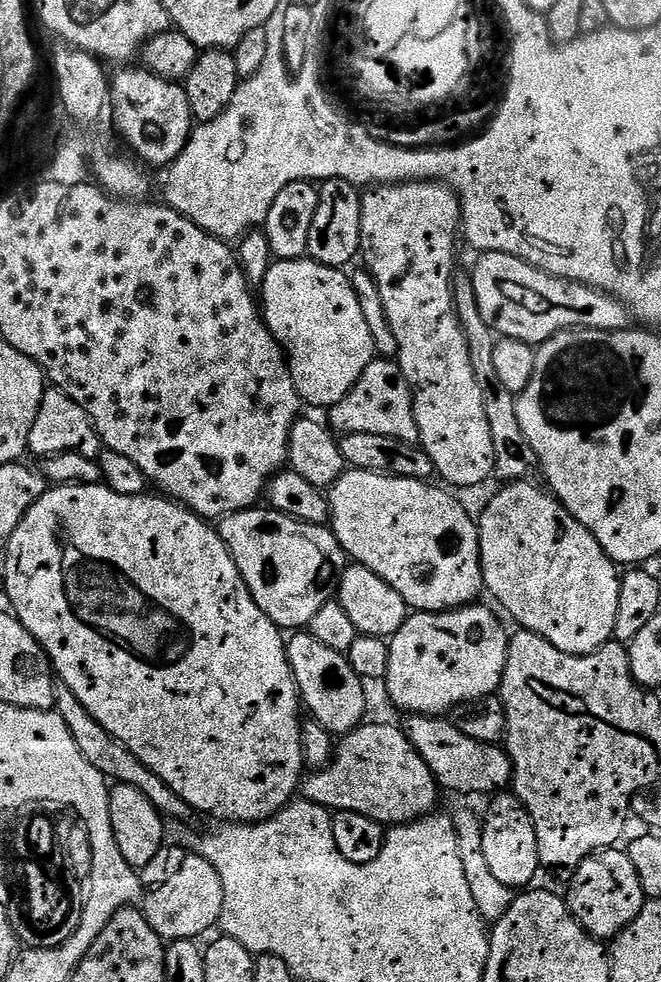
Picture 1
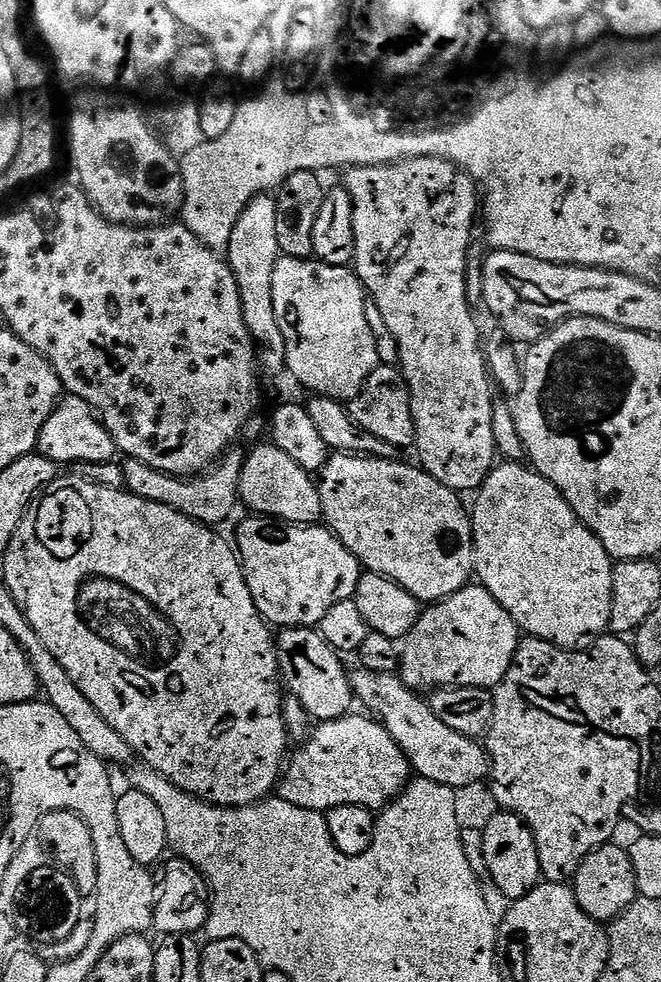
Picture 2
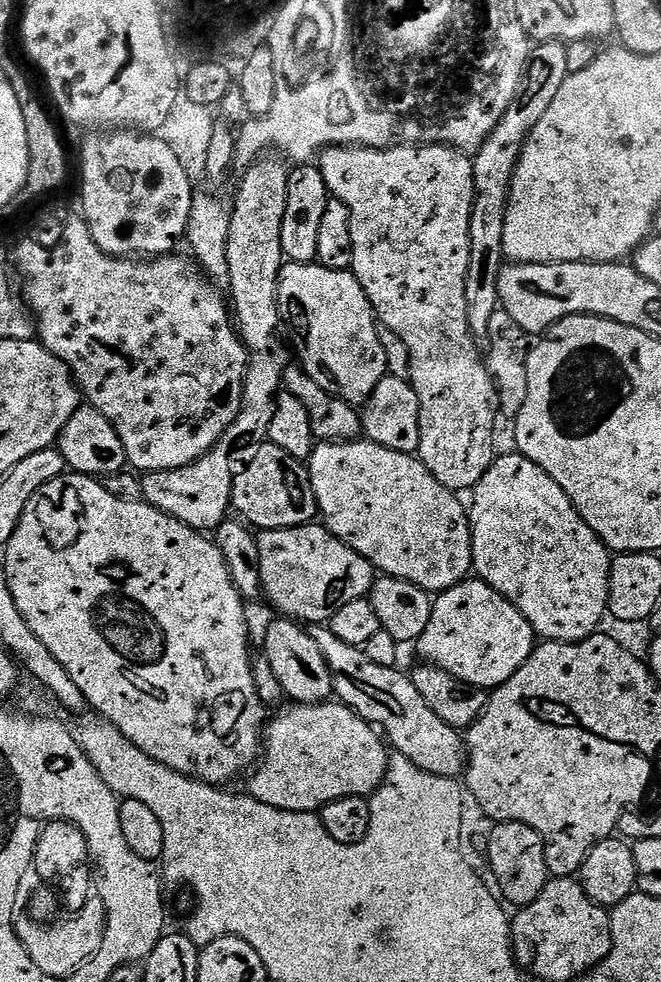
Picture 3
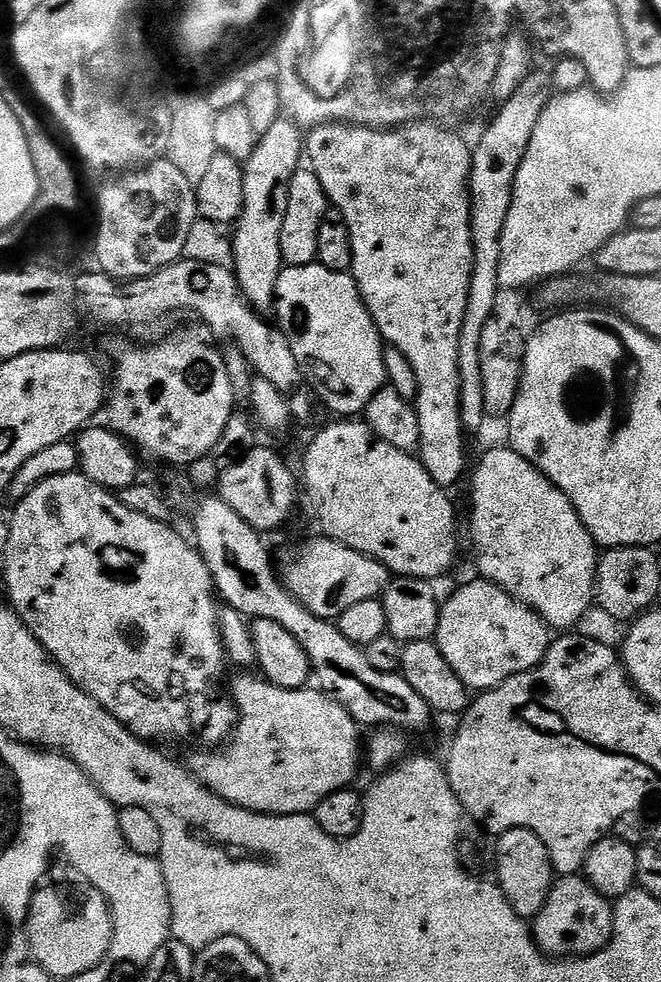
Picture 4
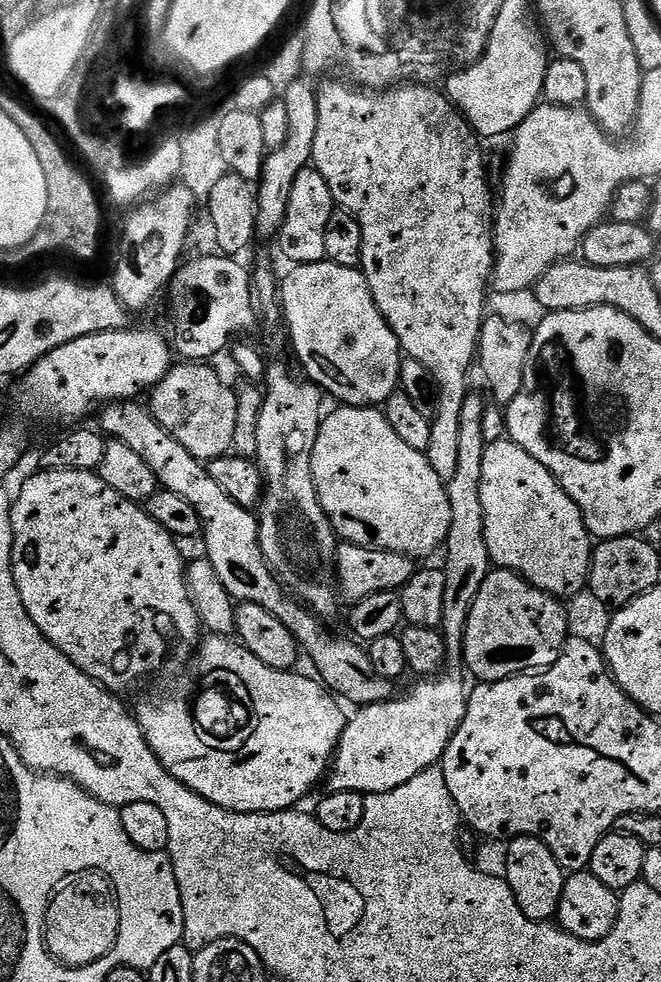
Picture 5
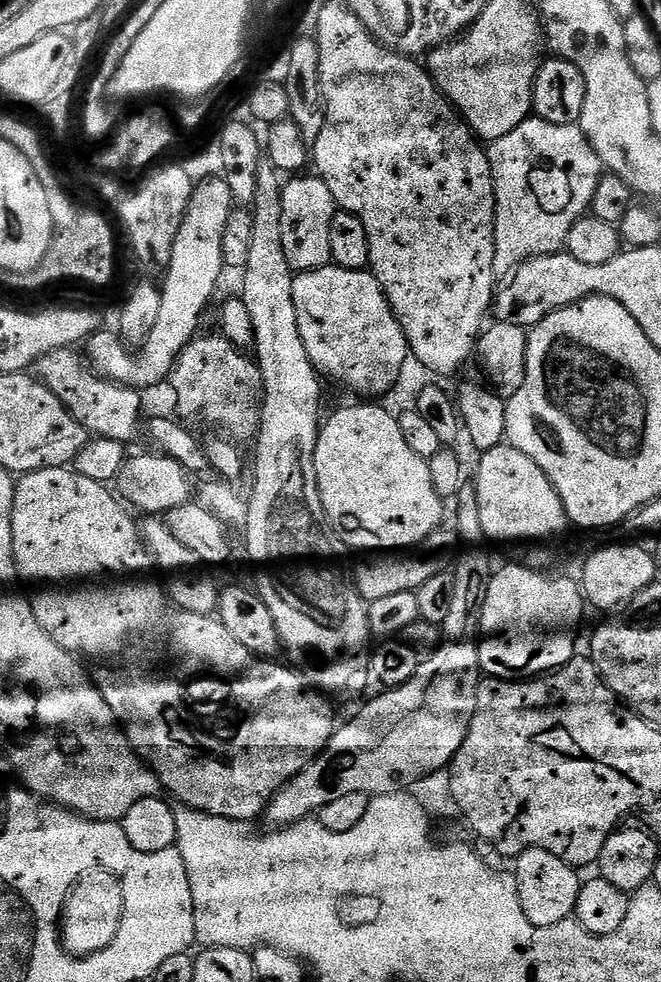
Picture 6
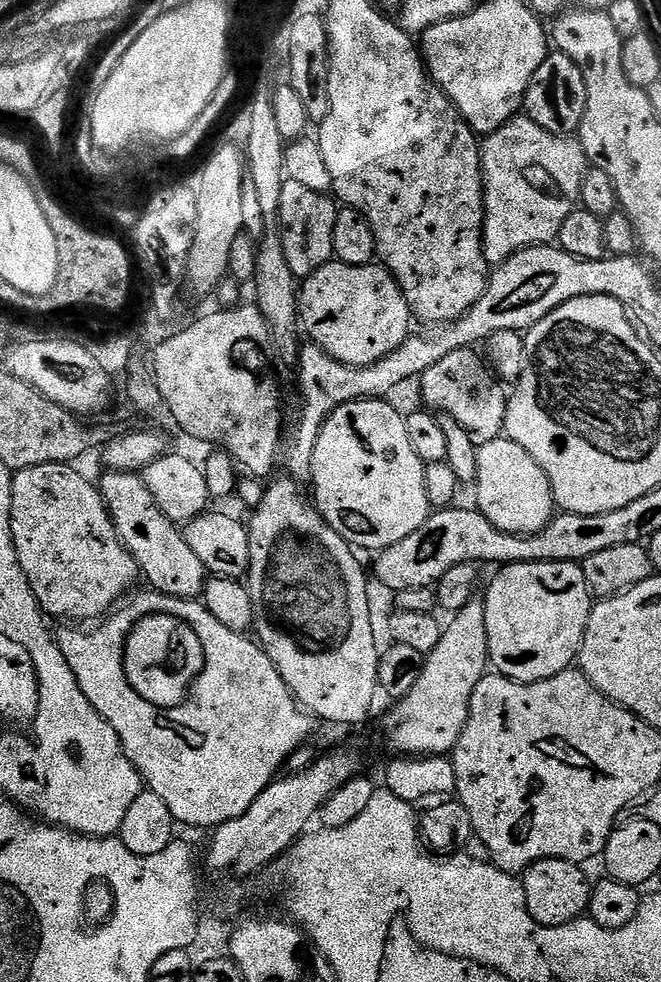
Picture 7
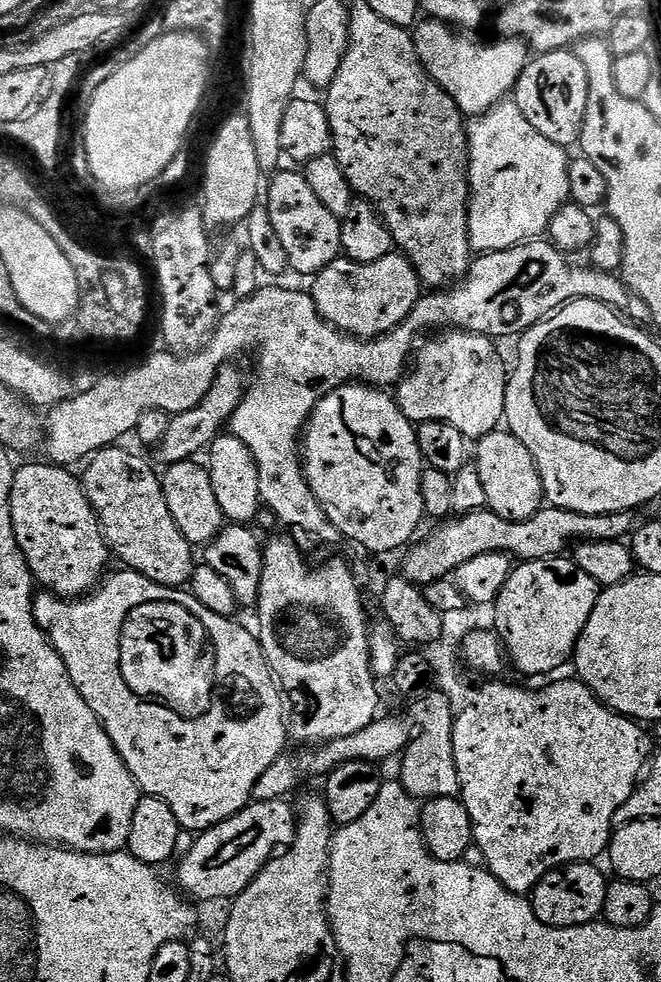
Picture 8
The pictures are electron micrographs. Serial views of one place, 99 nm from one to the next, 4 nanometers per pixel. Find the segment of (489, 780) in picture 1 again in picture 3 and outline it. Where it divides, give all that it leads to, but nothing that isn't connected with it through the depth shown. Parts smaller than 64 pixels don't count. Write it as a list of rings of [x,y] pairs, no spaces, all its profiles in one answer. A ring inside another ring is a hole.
[[[316,626],[311,633],[330,666],[332,691],[339,703],[354,709],[369,724],[382,730],[387,743],[399,755],[410,758],[416,766],[422,766],[422,770],[453,778],[465,775],[468,767],[465,737],[430,710],[407,671],[400,672],[399,667],[374,666],[374,662],[366,658],[363,648],[342,642],[331,627]]]

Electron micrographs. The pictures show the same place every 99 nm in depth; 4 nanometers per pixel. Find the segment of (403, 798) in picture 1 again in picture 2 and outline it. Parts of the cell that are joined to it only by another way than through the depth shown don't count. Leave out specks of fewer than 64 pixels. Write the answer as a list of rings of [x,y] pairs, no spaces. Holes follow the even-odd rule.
[[[349,714],[337,720],[326,720],[317,723],[312,730],[312,737],[304,741],[291,753],[286,767],[278,781],[279,799],[290,802],[294,806],[302,806],[306,810],[323,812],[331,808],[353,804],[373,810],[383,810],[400,795],[408,786],[410,765],[402,754],[398,742],[384,729],[379,719],[367,715]]]

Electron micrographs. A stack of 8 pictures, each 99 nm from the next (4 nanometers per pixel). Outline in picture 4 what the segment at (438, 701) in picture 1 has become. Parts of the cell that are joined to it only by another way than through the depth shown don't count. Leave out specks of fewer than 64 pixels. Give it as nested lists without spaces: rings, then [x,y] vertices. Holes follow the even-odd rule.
[[[475,579],[443,601],[434,641],[469,690],[487,690],[497,688],[514,674],[537,668],[548,653],[554,632],[535,608],[516,599],[499,584]]]

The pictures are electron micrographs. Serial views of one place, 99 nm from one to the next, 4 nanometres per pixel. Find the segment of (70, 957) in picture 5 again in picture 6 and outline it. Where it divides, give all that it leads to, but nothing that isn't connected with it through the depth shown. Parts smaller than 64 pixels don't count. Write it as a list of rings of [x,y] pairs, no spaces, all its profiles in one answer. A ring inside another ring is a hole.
[[[103,870],[88,872],[70,890],[60,916],[60,942],[65,952],[83,958],[106,950],[120,929],[123,909],[124,895],[120,881],[112,873]]]

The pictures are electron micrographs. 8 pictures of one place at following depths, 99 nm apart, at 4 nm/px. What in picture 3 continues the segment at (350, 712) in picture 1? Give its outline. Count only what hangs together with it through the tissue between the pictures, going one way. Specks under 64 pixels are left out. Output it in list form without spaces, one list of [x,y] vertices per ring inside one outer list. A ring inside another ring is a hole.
[[[276,618],[276,621],[264,632],[262,654],[270,662],[278,682],[282,682],[282,690],[289,701],[297,704],[323,704],[333,695],[330,666],[322,650],[318,650],[318,642],[314,642],[311,631],[303,623],[287,618]]]

